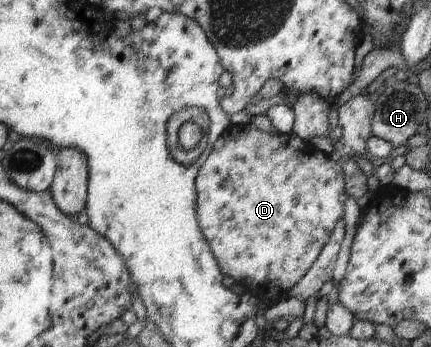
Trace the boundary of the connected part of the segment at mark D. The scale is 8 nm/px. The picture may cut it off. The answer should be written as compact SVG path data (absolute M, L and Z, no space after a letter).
M231 124L217 141L212 145L211 153L208 153L207 161L203 162L202 167L197 173L195 179L195 189L197 197L197 223L206 243L217 261L221 274L225 277L232 277L236 283L241 286L243 291L249 294L255 294L259 301L268 306L275 306L281 301L289 299L289 291L299 283L299 279L309 271L315 259L319 257L323 245L327 245L331 233L339 219L343 218L345 201L348 194L345 186L345 175L343 173L341 162L329 154L323 153L309 141L300 139L295 133L280 133L269 135L259 129L253 129L249 124L234 125Z

